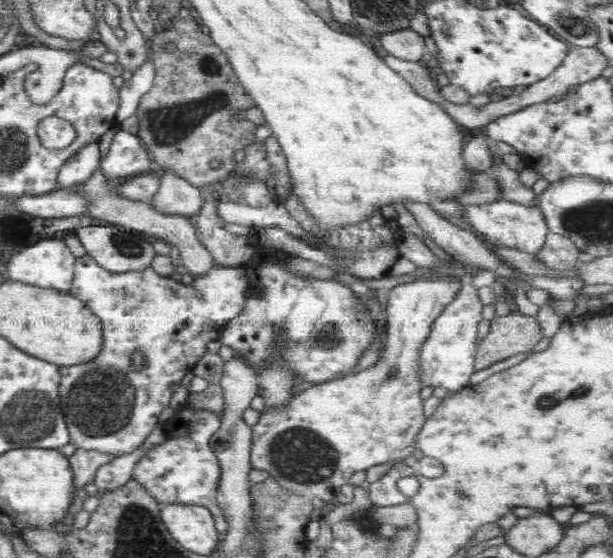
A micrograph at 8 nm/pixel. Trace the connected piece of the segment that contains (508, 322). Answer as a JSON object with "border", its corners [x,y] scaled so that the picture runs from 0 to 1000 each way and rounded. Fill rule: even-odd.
{"border":[[[848,557],[834,559],[825,566],[809,566],[801,573],[799,593],[791,606],[783,608],[773,647],[773,663],[790,663],[834,638],[852,631],[865,631],[884,609],[884,591],[876,570],[852,563]]]}

